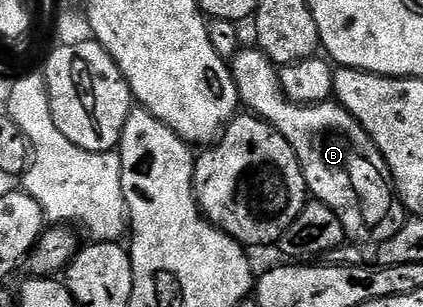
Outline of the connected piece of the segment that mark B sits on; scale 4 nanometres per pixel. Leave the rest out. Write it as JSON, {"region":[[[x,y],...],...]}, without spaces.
{"region":[[[242,49],[231,60],[233,80],[237,92],[241,94],[242,104],[257,118],[270,123],[282,137],[295,149],[305,174],[305,184],[309,186],[310,196],[318,203],[326,203],[339,217],[346,236],[357,245],[376,245],[395,237],[399,233],[401,224],[407,218],[407,212],[393,186],[389,167],[379,153],[375,141],[355,121],[351,112],[336,101],[302,105],[292,103],[281,91],[281,77],[278,68],[261,50]]]}

